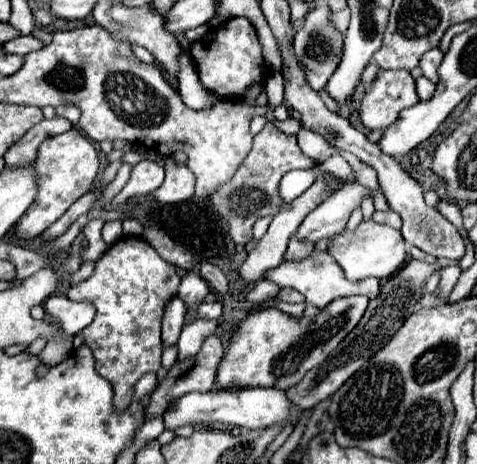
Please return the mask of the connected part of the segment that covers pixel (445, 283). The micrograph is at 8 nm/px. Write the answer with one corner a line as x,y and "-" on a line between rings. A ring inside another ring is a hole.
455,265
455,267
443,267
443,269
441,269
439,287
433,291
433,295
441,297
441,299
447,299
449,293
451,293
451,289
453,289
453,285
455,285
457,279
459,279
459,273
461,273
459,265

